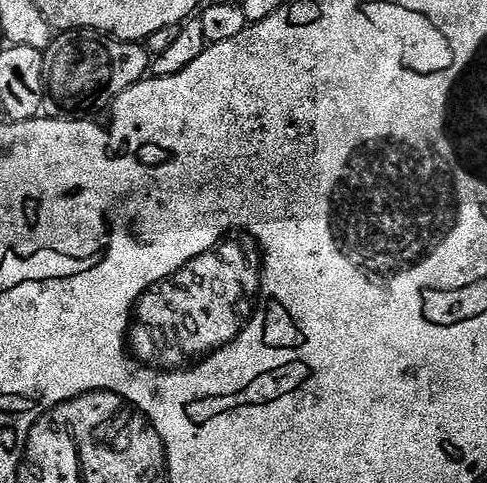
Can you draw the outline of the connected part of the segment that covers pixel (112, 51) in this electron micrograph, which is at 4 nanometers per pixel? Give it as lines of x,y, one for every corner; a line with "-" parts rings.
85,29
55,34
52,45
44,53
45,118
86,117
91,114
89,111
109,108
120,93
147,78
151,67
152,56
141,42
128,43

